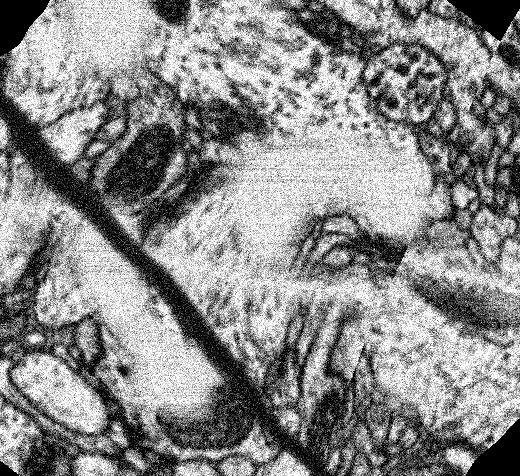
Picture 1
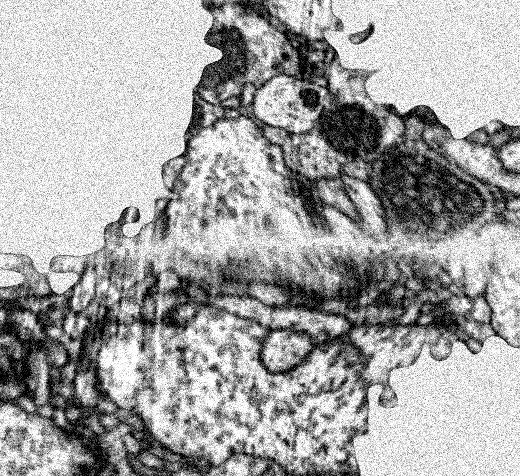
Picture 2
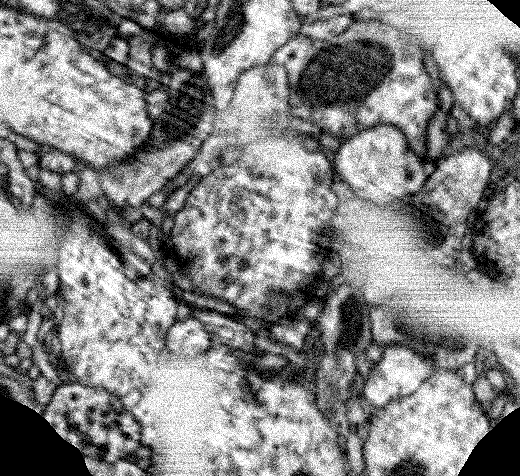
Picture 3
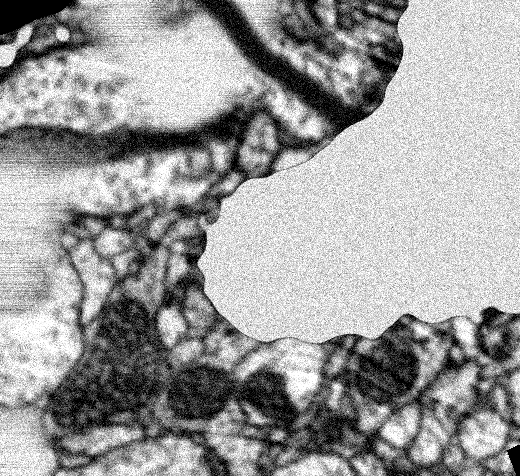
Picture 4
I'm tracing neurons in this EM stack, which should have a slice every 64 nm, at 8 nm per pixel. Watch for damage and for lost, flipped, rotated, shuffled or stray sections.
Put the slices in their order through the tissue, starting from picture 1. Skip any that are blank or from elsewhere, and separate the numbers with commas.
1, 3, 2, 4

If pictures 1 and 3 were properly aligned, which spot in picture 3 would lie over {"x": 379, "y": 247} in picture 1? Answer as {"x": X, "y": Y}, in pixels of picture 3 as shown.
{"x": 104, "y": 246}

